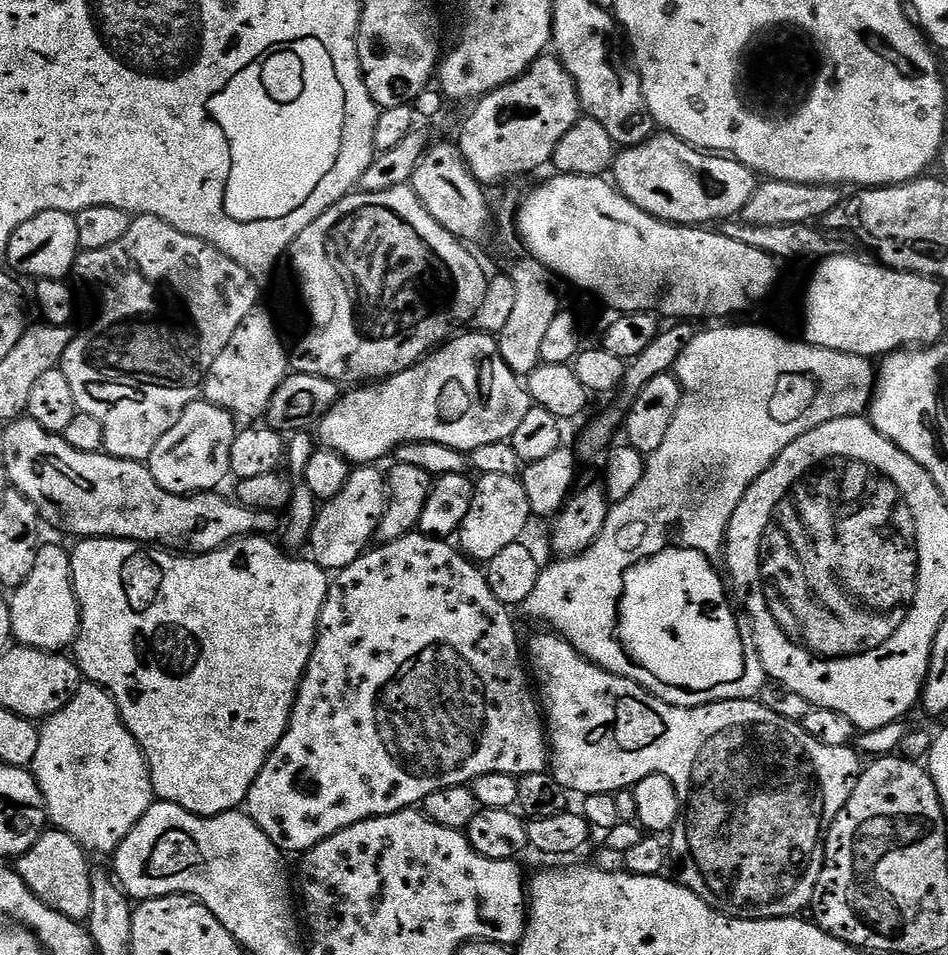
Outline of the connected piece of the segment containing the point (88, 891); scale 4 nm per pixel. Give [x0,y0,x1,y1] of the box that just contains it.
[14,830,93,922]

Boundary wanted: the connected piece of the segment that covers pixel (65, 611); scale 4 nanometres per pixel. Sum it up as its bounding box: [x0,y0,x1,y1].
[10,543,80,652]

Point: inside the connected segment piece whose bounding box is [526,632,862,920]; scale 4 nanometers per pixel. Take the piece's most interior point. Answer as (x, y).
(759, 794)

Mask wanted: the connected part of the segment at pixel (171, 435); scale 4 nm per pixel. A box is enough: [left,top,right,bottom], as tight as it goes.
[146,398,238,496]

